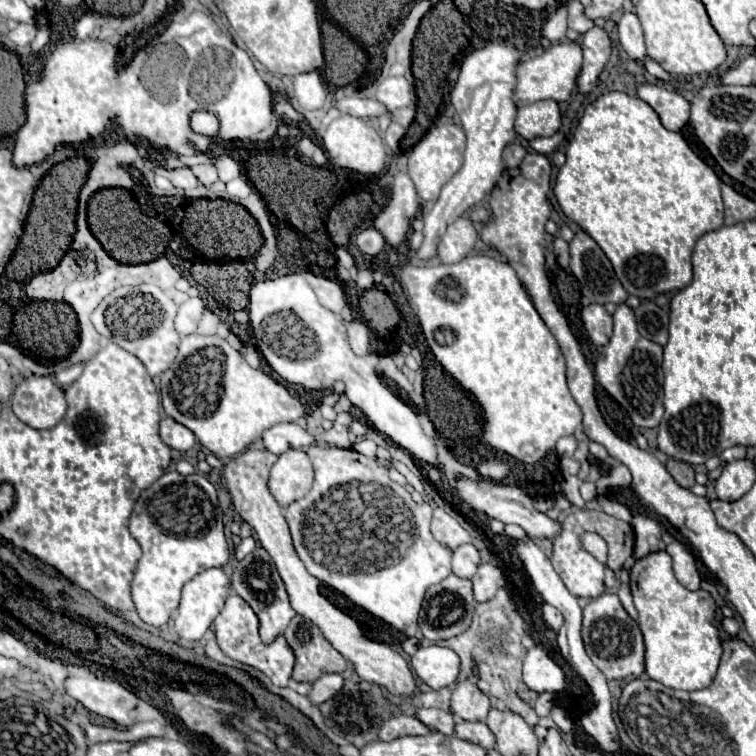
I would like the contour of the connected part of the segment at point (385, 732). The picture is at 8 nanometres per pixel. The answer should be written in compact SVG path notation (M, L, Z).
M413 716L389 718L379 730L379 738L385 742L401 738L401 736L417 736L417 734L429 734L429 728L425 728L425 724L421 724Z

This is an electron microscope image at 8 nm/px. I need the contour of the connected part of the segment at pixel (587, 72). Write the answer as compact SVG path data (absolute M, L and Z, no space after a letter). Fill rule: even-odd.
M595 26L583 34L583 70L577 78L577 88L581 92L591 92L599 72L611 56L611 50L611 40L603 28Z

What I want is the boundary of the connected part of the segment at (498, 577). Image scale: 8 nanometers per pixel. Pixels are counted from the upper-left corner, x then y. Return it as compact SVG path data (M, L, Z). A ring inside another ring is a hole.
M481 564L477 574L471 578L473 582L473 594L477 602L487 602L495 596L499 586L505 586L505 576L497 566Z

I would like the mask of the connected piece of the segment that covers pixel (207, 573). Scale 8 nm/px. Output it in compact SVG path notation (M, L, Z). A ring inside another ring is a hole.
M209 568L203 570L201 574L197 574L193 580L189 580L183 586L181 592L181 604L177 608L175 614L175 630L181 638L185 640L201 640L203 634L209 630L211 622L219 616L225 598L231 594L231 584L229 584L229 576L221 570L221 568Z

